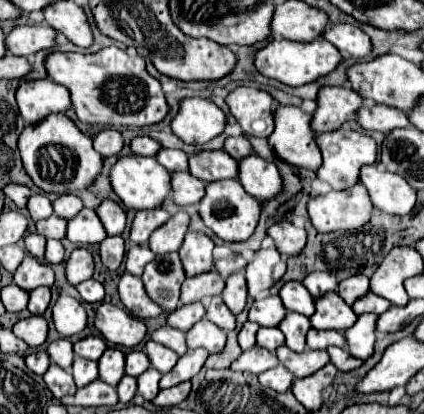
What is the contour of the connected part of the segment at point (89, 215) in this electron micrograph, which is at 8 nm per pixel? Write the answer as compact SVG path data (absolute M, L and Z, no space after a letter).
M84 208L74 220L68 222L66 238L74 244L100 244L106 236L108 234L94 210Z

